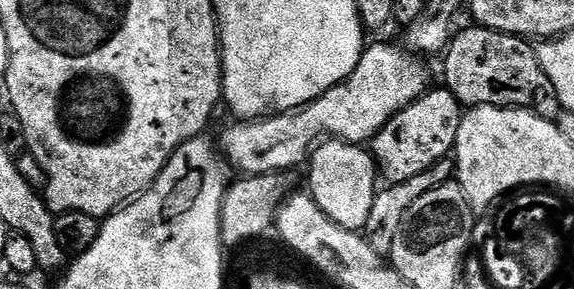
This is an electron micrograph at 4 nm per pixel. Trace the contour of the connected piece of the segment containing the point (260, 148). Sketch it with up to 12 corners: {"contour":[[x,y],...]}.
{"contour":[[369,45],[309,106],[218,141],[244,176],[292,172],[325,136],[371,143],[423,98],[415,53]]}

